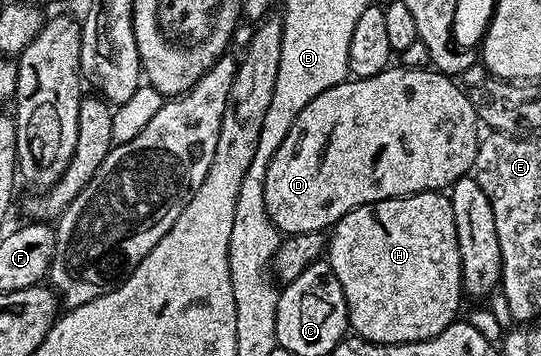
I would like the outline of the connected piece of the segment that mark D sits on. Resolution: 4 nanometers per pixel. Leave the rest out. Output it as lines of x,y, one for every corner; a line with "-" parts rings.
388,68
377,76
368,78
352,77
348,81
337,84
333,88
321,92
321,96
317,96
309,104
305,104
301,116
297,116
297,120
293,120
293,128
289,128
285,140
281,140
281,148
277,148
277,152
271,158
269,172
265,172
263,181
267,214
271,217
272,224
284,235
323,232
334,227
335,223
341,221
350,210
356,210
359,206
370,202
380,202
386,198
405,198
408,194
420,194
426,190
443,192
451,187
457,179
468,177
472,173
481,141
481,133
479,134
481,123
468,91
466,89
463,91
455,83
458,81
454,77
441,74
434,68
426,70
395,69

